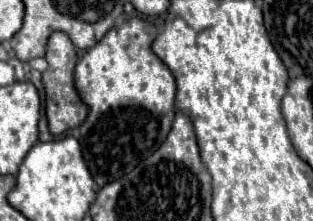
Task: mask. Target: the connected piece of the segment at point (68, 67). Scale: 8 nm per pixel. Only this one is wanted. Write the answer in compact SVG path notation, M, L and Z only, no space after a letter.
M54 31L48 39L46 45L46 61L48 61L48 69L42 73L42 85L46 91L46 119L48 119L48 129L52 135L62 135L68 129L78 127L86 115L88 115L88 107L82 103L82 99L78 97L78 91L74 87L74 65L78 61L76 49L70 41L70 37L62 31Z

